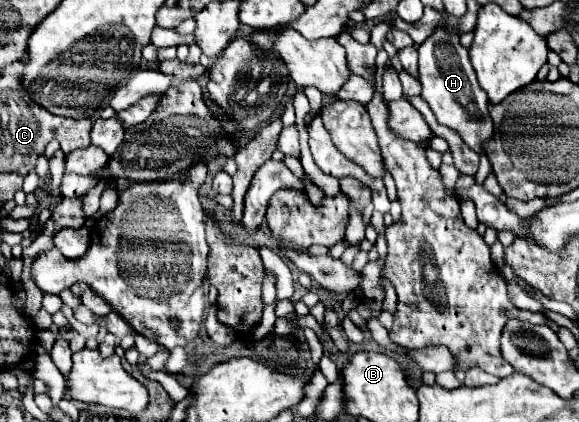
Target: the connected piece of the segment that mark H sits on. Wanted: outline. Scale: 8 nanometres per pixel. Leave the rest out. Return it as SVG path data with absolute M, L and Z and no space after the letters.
M441 29L419 47L419 75L423 87L421 97L429 103L437 121L457 131L467 147L483 155L483 143L493 137L493 121L487 109L487 95L475 81L475 71L471 69L467 49L459 45L457 33Z

